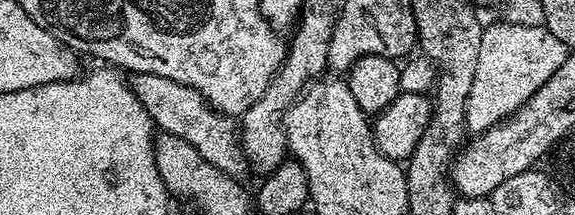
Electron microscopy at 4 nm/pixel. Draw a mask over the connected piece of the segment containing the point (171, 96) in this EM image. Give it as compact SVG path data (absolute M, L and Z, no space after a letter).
M136 73L131 76L132 92L139 97L140 104L148 110L148 116L161 132L174 137L182 137L186 145L194 145L206 161L222 173L233 177L243 176L250 164L244 158L238 123L231 115L224 115L211 107L194 89L182 85L178 81L170 81L170 77L158 77L154 73Z

